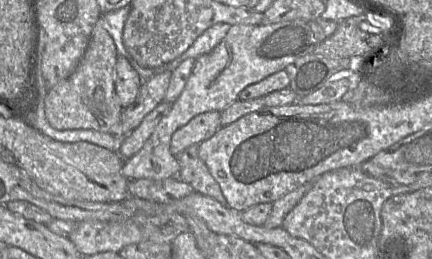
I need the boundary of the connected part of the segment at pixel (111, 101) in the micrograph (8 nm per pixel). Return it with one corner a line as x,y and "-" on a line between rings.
101,17
93,27
88,46
74,72
48,90
45,98
45,115
57,130
90,129
117,137
122,134
120,104
114,85
114,67
117,49

